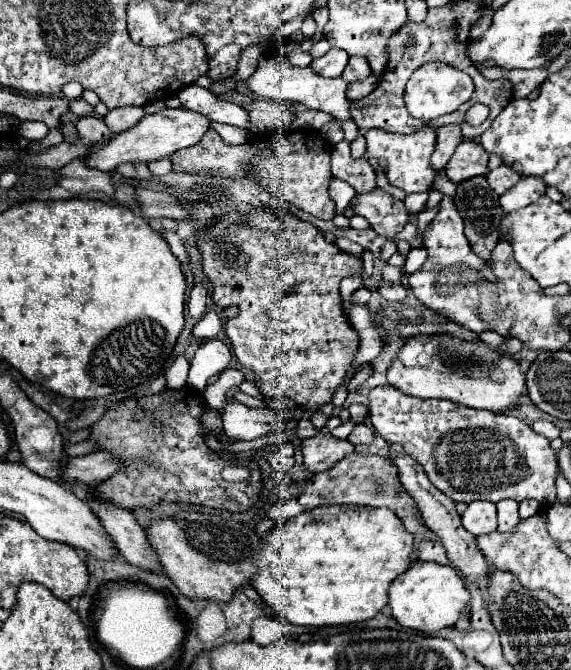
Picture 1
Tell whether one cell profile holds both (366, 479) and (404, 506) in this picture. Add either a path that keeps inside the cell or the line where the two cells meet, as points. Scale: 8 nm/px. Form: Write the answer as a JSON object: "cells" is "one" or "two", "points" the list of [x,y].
{"cells":"one","points":[[380,499]]}

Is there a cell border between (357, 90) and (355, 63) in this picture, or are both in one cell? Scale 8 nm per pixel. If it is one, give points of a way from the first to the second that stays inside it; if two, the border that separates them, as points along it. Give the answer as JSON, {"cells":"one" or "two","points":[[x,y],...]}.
{"cells":"two","points":[[348,83],[368,79],[368,76],[370,76],[370,74],[373,73]]}

